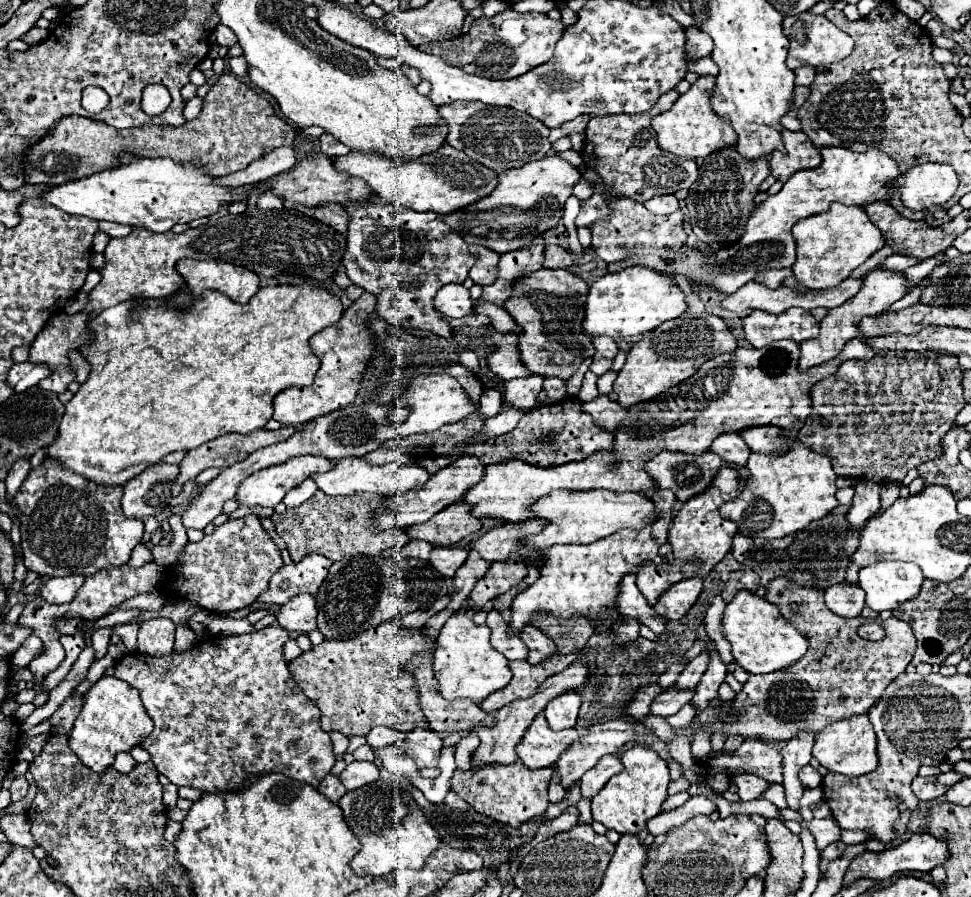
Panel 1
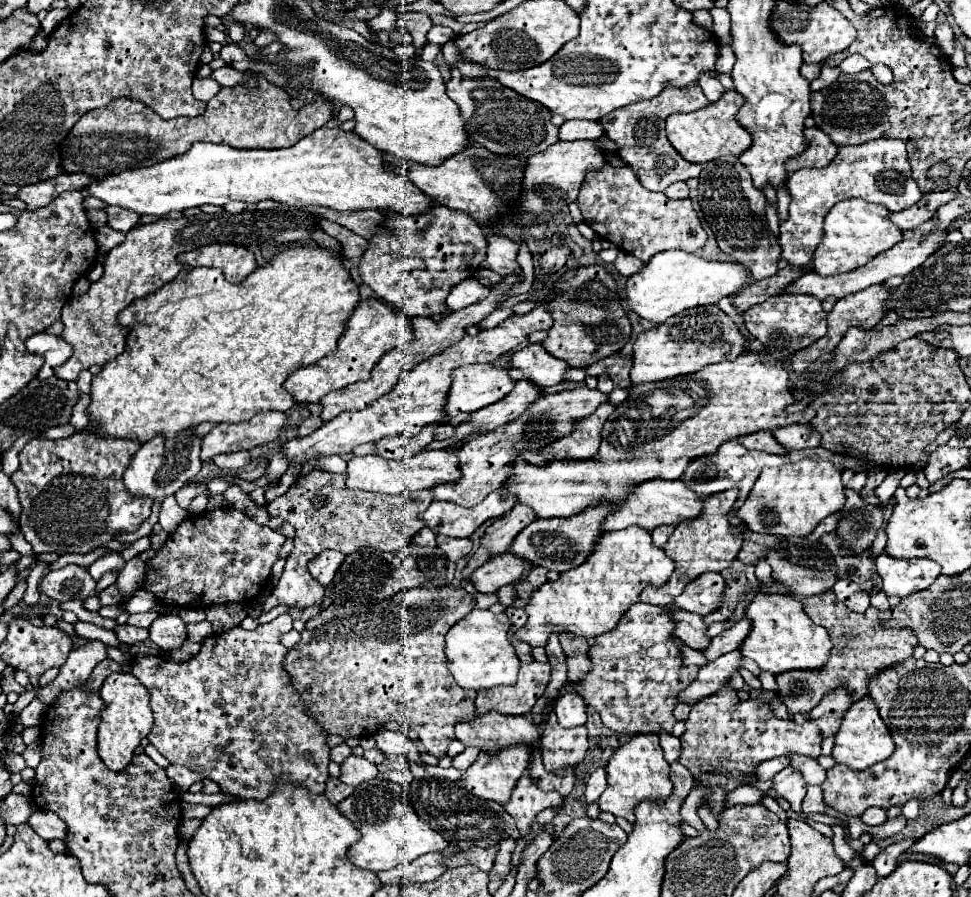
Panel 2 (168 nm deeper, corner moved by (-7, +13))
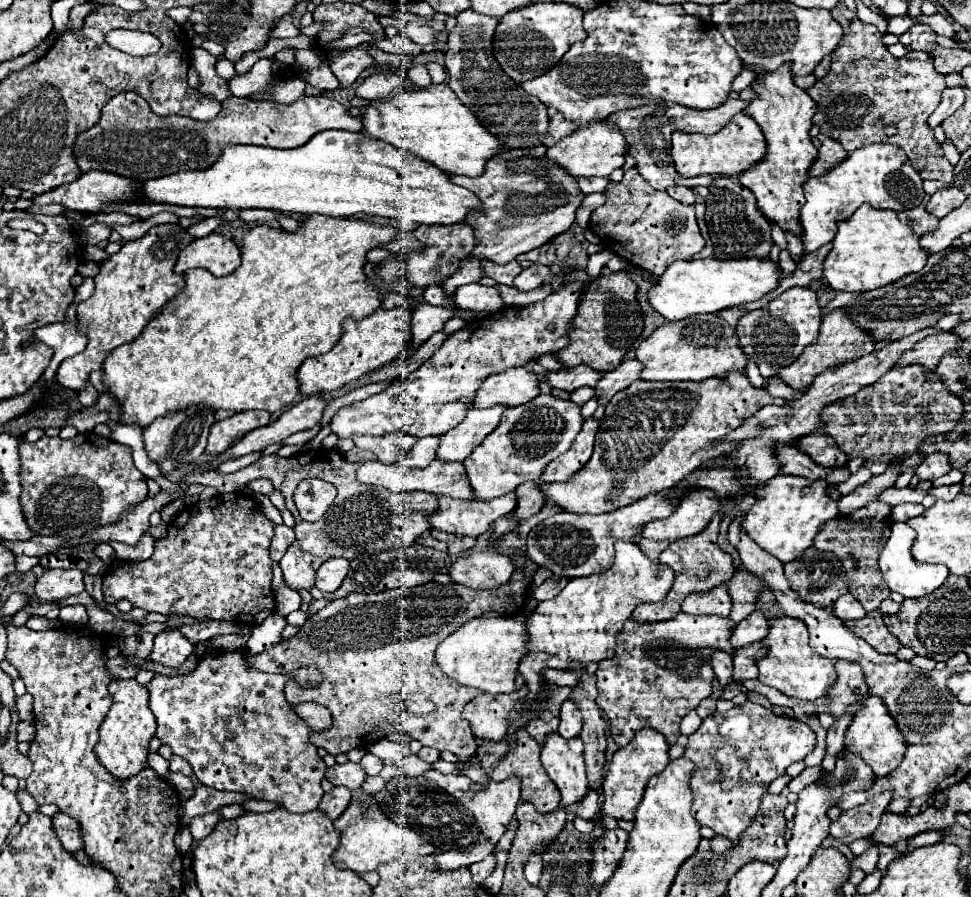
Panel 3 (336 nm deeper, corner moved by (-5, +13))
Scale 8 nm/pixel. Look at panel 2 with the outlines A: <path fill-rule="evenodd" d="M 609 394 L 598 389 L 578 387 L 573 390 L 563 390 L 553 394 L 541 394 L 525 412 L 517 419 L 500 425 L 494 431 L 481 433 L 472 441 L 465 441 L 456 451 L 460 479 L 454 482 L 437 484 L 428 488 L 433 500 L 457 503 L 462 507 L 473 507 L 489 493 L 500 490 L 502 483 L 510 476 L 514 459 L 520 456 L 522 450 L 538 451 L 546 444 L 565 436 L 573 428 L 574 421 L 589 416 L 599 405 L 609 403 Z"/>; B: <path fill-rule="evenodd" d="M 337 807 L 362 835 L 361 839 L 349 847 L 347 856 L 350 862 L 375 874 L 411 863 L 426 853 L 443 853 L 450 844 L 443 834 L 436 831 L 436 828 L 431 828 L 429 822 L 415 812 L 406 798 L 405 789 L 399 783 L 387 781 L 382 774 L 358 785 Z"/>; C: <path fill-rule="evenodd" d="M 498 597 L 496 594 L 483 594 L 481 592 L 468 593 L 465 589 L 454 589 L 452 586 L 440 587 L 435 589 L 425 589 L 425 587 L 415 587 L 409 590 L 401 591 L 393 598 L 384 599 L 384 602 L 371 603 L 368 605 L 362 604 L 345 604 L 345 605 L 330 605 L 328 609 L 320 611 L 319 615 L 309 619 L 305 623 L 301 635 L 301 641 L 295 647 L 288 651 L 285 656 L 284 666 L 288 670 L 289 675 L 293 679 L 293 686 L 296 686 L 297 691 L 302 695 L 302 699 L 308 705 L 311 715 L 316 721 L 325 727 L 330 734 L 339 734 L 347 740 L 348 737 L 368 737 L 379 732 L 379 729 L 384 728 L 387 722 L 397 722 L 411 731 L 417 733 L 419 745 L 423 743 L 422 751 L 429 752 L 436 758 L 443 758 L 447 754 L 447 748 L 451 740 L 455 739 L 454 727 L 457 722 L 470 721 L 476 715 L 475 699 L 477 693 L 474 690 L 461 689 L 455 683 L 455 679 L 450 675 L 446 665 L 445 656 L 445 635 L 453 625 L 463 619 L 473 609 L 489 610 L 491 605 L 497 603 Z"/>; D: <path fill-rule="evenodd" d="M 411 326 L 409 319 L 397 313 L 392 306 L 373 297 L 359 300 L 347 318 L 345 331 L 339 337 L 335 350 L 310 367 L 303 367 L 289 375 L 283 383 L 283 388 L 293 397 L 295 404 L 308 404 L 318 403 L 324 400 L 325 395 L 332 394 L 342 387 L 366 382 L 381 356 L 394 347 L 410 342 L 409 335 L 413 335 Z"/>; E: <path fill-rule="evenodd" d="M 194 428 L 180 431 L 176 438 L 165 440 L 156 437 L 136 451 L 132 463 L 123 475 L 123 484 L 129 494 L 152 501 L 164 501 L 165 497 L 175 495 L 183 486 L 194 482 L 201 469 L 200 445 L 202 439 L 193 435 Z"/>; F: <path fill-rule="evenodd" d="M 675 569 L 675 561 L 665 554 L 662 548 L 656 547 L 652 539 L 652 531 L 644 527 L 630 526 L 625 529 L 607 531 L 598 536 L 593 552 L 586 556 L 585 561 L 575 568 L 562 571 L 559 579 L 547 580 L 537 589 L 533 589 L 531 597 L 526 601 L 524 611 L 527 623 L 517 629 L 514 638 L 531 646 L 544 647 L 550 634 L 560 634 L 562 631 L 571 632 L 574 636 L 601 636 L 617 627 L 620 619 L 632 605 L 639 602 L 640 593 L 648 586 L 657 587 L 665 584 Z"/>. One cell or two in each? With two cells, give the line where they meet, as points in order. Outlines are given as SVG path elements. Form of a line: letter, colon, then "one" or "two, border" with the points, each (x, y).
A: one
B: one
C: one
D: one
E: one
F: one

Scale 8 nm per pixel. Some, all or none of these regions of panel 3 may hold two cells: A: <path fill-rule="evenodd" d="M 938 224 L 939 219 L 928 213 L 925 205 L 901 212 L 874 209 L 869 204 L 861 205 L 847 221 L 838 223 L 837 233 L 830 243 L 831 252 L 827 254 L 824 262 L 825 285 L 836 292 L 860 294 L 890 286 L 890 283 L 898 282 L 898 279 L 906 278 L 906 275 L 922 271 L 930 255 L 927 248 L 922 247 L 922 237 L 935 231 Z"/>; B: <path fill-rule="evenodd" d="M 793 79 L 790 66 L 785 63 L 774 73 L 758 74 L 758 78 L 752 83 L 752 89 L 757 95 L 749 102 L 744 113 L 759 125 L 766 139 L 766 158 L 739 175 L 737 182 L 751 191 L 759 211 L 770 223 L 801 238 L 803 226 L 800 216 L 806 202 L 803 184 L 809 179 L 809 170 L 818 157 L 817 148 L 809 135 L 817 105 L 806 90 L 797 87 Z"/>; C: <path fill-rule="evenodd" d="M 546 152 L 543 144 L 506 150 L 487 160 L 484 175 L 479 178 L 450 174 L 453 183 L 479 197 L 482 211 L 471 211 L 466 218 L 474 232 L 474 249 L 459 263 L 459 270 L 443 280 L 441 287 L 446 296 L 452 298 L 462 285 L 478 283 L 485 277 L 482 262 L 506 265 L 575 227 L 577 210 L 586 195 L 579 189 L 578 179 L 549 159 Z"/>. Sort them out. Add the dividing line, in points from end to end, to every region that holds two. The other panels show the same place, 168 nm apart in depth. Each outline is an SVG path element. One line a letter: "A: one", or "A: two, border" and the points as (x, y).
A: one
B: one
C: one

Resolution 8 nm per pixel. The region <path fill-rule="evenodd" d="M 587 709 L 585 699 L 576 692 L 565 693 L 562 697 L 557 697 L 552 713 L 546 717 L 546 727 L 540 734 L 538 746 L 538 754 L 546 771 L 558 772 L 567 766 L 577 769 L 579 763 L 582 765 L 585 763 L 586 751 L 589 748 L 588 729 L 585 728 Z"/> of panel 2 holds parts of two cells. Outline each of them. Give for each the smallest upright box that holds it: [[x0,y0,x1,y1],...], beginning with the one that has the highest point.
[[552,692,588,728],[538,713,588,772]]

